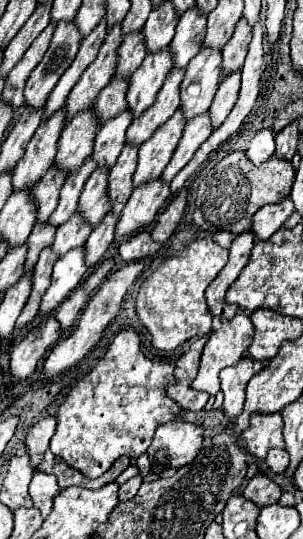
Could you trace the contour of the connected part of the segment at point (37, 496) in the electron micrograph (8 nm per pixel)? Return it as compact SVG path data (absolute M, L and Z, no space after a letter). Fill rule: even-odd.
M34 472L32 482L30 482L30 498L34 508L38 508L42 512L42 518L46 518L52 510L52 498L58 492L58 484L54 480L52 474L44 474L44 472Z

